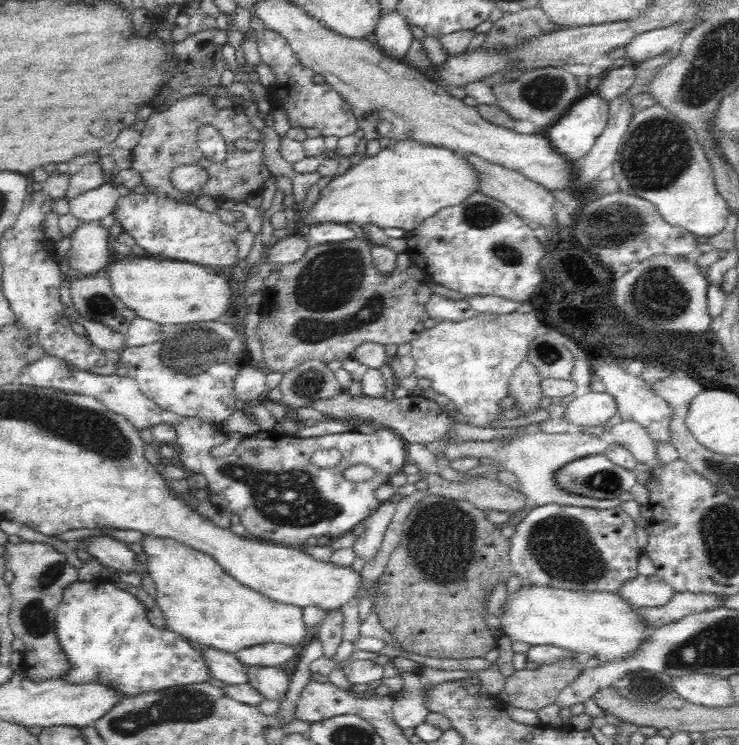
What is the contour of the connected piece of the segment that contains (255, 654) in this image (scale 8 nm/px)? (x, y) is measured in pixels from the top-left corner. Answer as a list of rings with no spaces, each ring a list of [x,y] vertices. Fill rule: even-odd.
[[[274,643],[251,646],[236,652],[236,658],[244,670],[250,667],[279,667],[294,656],[294,649]]]

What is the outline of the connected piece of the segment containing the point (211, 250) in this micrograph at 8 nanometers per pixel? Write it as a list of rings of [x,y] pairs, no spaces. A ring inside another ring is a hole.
[[[150,192],[143,195],[129,193],[119,197],[113,217],[120,222],[123,230],[134,238],[138,246],[152,256],[192,262],[222,272],[238,263],[236,228],[223,224],[217,213],[198,209],[195,203],[179,203],[164,195]]]

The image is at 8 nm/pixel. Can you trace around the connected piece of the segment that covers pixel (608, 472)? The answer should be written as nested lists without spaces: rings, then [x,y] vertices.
[[[602,453],[562,466],[554,474],[554,481],[556,487],[576,496],[612,500],[636,484],[636,474],[611,464]]]

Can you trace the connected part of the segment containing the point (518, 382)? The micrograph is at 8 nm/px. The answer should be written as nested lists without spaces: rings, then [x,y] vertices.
[[[524,360],[509,380],[508,397],[516,399],[515,408],[522,410],[524,415],[539,409],[543,397],[541,377],[534,364]]]

